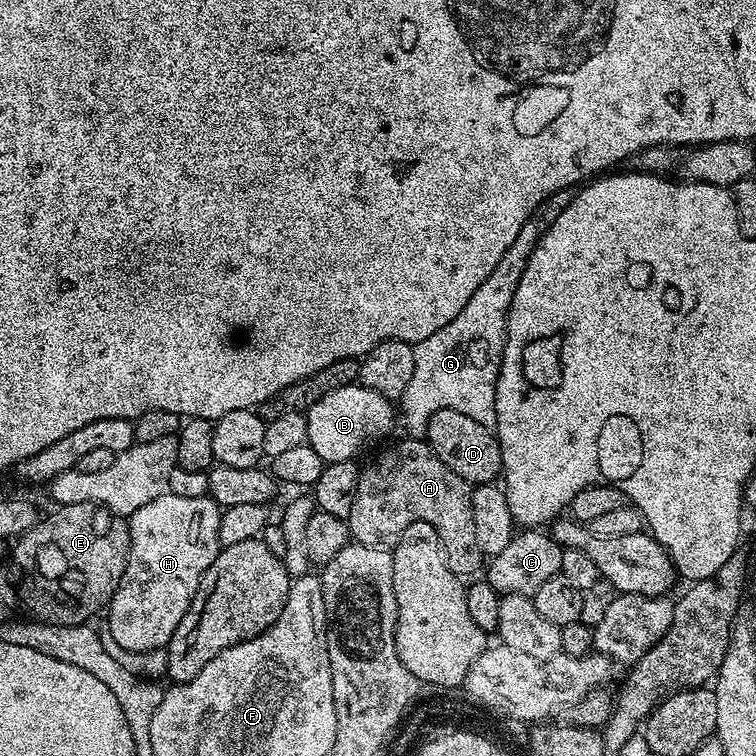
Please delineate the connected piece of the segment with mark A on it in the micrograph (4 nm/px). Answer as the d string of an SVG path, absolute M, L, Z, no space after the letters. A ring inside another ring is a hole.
M404 438L401 444L388 448L377 460L372 460L361 467L358 478L358 494L354 494L354 510L348 515L348 530L351 539L357 544L371 548L391 550L395 548L398 538L410 526L410 522L430 522L438 534L440 544L444 547L444 559L455 576L472 578L476 571L486 564L484 551L478 546L478 537L474 535L474 510L472 509L473 485L467 484L454 470L450 470L432 453L427 443L420 438Z

